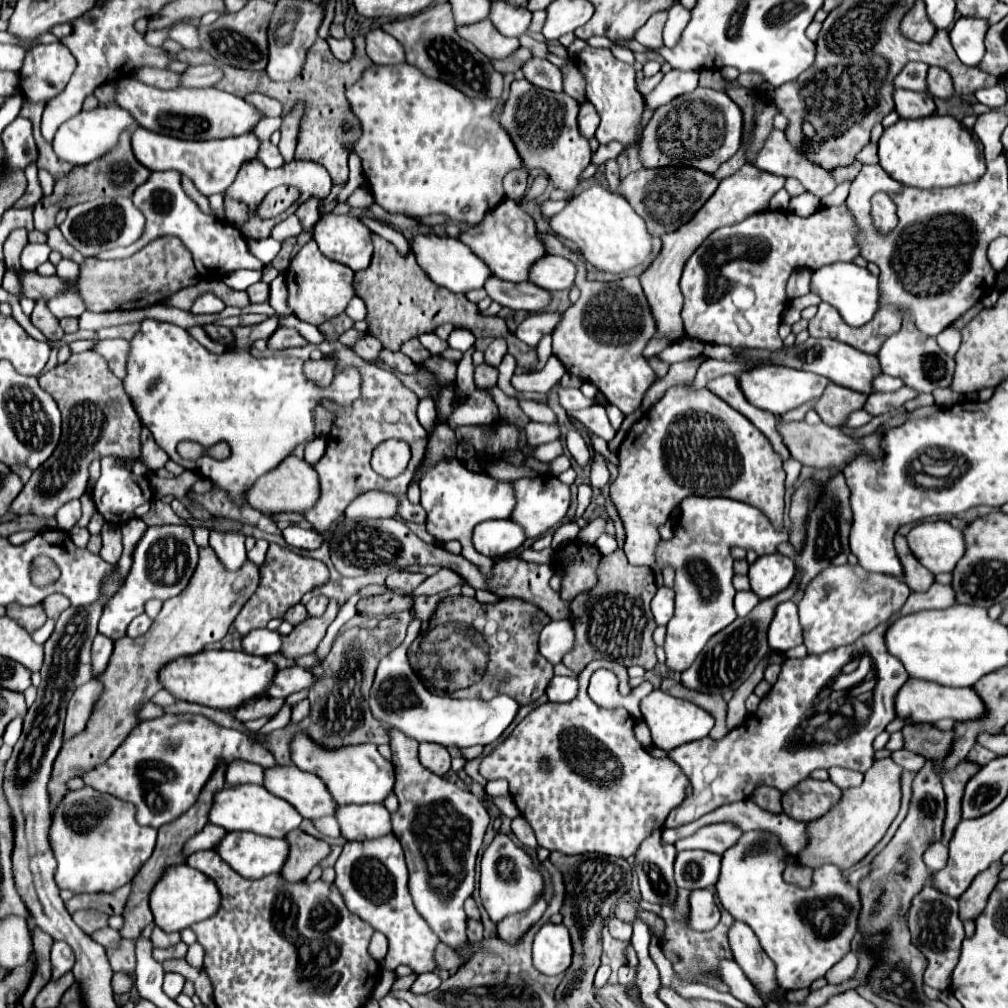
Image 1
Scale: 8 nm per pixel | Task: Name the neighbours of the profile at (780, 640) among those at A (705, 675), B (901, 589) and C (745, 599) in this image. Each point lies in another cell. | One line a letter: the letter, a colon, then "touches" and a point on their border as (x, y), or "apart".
A: touches (771, 619)
B: touches (799, 621)
C: apart

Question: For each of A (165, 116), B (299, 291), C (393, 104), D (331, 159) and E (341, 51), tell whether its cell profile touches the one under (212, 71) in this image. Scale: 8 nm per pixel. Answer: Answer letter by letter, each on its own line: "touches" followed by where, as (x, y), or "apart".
A: touches (198, 87)
B: apart
C: apart
D: touches (223, 76)
E: apart

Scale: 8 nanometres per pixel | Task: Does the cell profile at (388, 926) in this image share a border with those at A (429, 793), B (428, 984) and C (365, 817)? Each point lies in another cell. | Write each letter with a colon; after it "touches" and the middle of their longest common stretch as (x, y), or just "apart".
A: touches (410, 892)
B: touches (427, 971)
C: touches (368, 839)

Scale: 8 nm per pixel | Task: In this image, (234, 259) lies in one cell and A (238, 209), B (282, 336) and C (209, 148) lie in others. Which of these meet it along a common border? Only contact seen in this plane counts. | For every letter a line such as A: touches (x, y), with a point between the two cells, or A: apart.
A: touches (234, 225)
B: apart
C: touches (168, 170)

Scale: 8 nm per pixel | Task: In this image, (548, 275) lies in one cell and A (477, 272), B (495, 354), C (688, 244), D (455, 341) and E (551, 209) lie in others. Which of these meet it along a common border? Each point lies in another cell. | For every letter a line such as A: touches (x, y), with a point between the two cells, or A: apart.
A: apart
B: apart
C: apart
D: apart
E: apart

